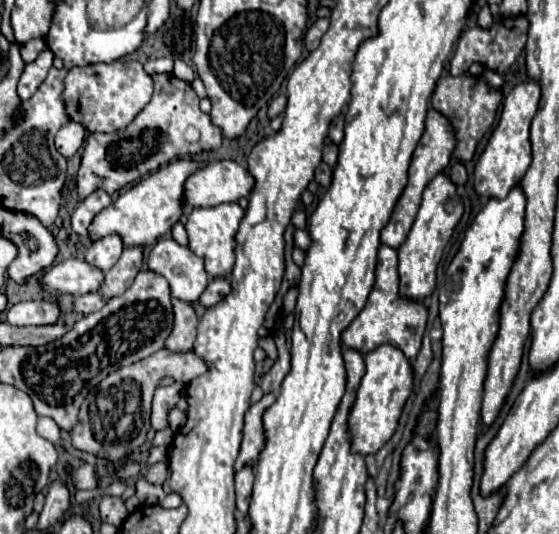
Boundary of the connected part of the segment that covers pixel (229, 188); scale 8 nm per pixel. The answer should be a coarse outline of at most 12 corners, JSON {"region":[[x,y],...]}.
{"region":[[214,161],[184,183],[184,207],[246,197],[254,185],[236,161]]}

